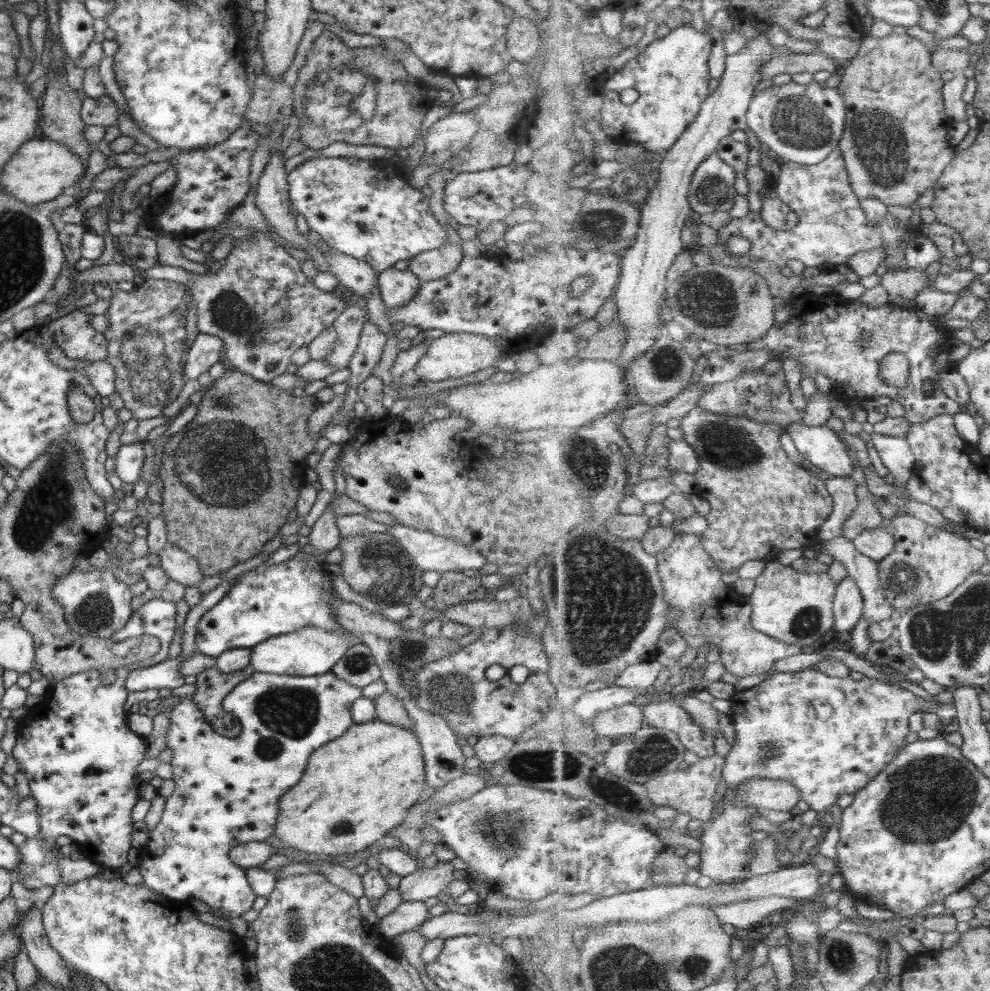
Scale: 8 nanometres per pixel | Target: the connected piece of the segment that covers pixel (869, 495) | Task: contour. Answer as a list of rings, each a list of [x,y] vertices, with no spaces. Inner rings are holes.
[[[847,445],[847,452],[853,460],[854,471],[850,474],[850,478],[855,479],[858,482],[858,499],[859,504],[855,509],[855,512],[845,521],[843,524],[843,537],[849,540],[855,540],[859,534],[864,530],[871,530],[877,527],[883,527],[883,522],[886,517],[880,507],[875,505],[876,495],[873,494],[866,483],[866,476],[864,469],[858,462],[856,452]]]

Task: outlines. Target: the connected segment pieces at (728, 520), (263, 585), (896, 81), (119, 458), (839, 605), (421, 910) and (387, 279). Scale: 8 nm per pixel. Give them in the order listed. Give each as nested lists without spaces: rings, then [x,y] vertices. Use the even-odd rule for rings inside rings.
[[[698,406],[681,420],[679,428],[684,434],[683,440],[697,451],[700,460],[699,470],[694,474],[697,481],[695,493],[710,504],[710,512],[705,516],[708,527],[700,534],[700,539],[722,571],[738,571],[750,560],[773,561],[781,550],[794,548],[803,551],[820,544],[820,526],[835,509],[834,498],[823,479],[810,474],[807,468],[793,463],[787,456],[779,442],[779,436],[786,431],[783,426],[759,423],[749,417],[719,415]],[[793,536],[807,538],[795,538],[795,544],[787,544]]]
[[[298,551],[283,562],[262,564],[238,574],[223,598],[195,625],[197,653],[216,658],[230,649],[251,650],[266,639],[304,627],[317,627],[323,631],[343,630],[325,602],[325,596],[330,596],[332,590],[329,576],[323,568],[308,568],[301,556],[301,551]]]
[[[891,33],[888,37],[877,38],[871,35],[864,36],[862,40],[861,50],[852,58],[850,65],[845,69],[837,90],[844,97],[847,106],[847,124],[843,139],[839,142],[839,149],[843,152],[844,160],[848,170],[849,182],[852,184],[852,190],[857,194],[857,198],[877,198],[881,202],[890,206],[901,206],[910,208],[911,204],[917,204],[917,200],[921,198],[921,194],[925,190],[934,189],[937,182],[942,178],[944,171],[948,169],[949,164],[956,158],[956,150],[954,146],[949,144],[949,131],[954,127],[954,121],[947,113],[947,106],[944,99],[944,81],[941,80],[941,71],[932,63],[931,47],[923,44],[921,39],[909,36],[907,33],[896,34]]]
[[[139,440],[120,445],[114,456],[114,472],[123,482],[132,484],[138,478],[144,462],[144,450]]]
[[[849,576],[836,586],[835,630],[852,631],[865,614],[865,600],[857,583]]]
[[[423,901],[401,902],[387,916],[380,918],[377,931],[389,941],[402,932],[417,930],[418,926],[427,919],[428,908]]]
[[[386,269],[377,273],[377,285],[385,308],[395,308],[409,302],[417,294],[420,283],[406,269]]]

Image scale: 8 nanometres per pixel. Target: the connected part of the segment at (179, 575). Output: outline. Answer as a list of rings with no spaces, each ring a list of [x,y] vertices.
[[[165,543],[158,552],[159,566],[169,579],[186,586],[198,586],[203,579],[197,561],[182,548]]]

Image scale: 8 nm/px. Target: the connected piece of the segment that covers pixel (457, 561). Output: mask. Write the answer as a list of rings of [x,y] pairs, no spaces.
[[[401,524],[388,526],[388,530],[385,533],[389,533],[389,536],[392,536],[395,541],[399,542],[405,549],[405,552],[414,560],[417,568],[420,568],[422,571],[461,573],[463,570],[479,570],[486,562],[486,558],[475,549],[470,549],[469,545],[452,538],[442,537],[427,531],[420,531]]]

